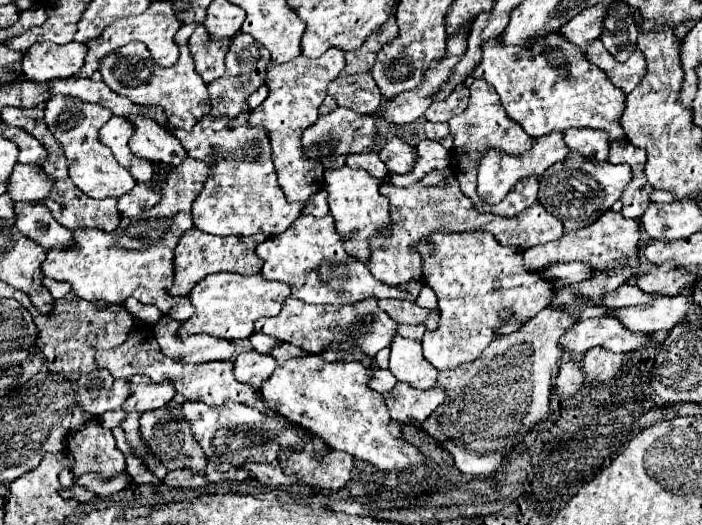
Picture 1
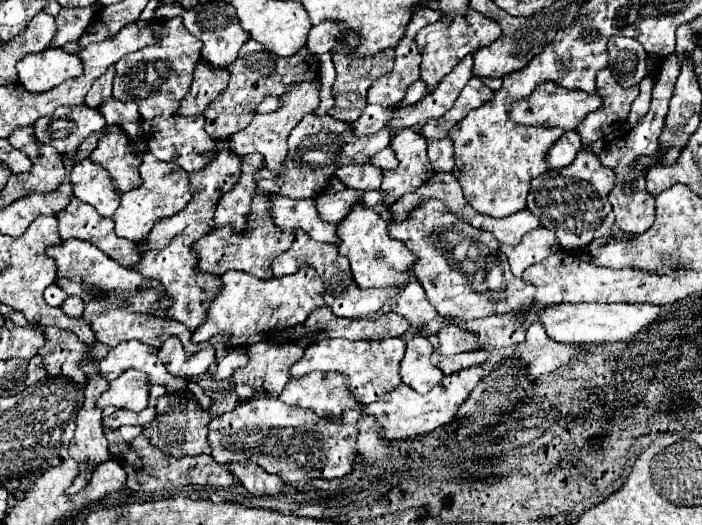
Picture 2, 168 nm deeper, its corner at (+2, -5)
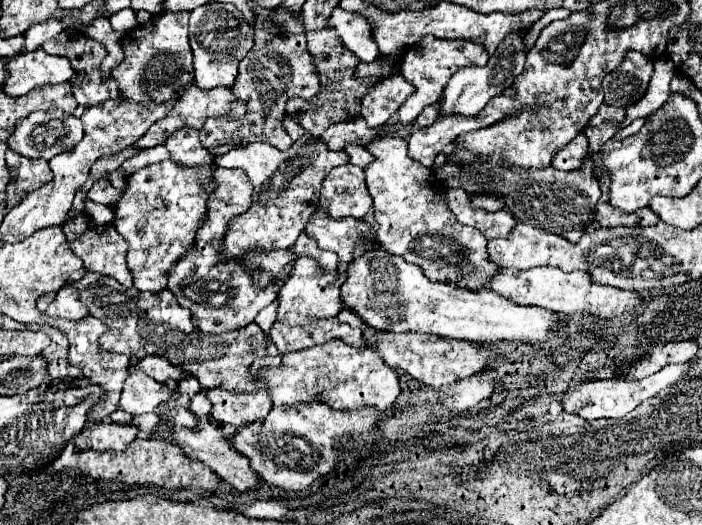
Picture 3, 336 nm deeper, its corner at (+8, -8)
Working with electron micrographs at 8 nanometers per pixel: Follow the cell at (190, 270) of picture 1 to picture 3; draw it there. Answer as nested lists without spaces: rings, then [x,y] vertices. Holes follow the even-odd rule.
[[[307,133],[301,135],[287,151],[273,149],[267,143],[253,143],[215,157],[215,165],[219,167],[241,167],[249,175],[251,185],[255,185],[251,207],[229,221],[227,233],[221,241],[219,257],[227,261],[235,259],[239,265],[243,265],[245,271],[253,277],[253,285],[257,285],[257,289],[269,285],[273,273],[261,267],[253,269],[249,261],[241,259],[241,255],[249,251],[265,253],[273,249],[289,249],[317,207],[315,191],[321,195],[323,177],[329,173],[329,169],[345,163],[349,163],[349,155],[345,151],[325,149],[325,143],[319,137],[311,137]]]

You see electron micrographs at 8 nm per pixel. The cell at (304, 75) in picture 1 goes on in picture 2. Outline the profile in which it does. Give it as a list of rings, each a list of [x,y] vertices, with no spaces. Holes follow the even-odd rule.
[[[303,82],[303,84],[295,86],[289,94],[281,96],[283,106],[277,112],[273,112],[273,114],[257,114],[243,132],[235,134],[235,138],[229,140],[231,150],[237,156],[259,152],[265,158],[265,164],[269,166],[269,170],[279,170],[283,158],[287,156],[287,136],[289,136],[289,132],[295,128],[295,124],[301,122],[301,118],[305,114],[313,112],[319,106],[319,88],[321,88],[321,82]]]

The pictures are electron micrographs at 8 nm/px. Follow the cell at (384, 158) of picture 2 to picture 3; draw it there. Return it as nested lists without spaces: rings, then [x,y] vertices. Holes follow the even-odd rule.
[[[347,145],[345,151],[349,153],[349,157],[351,157],[349,161],[351,161],[353,165],[359,165],[359,167],[365,169],[369,163],[373,163],[373,155],[369,155],[367,149],[361,147],[361,145]]]

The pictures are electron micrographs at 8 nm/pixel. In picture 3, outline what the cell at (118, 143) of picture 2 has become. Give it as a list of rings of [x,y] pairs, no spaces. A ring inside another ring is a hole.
[[[105,175],[105,177],[101,177],[101,179],[97,179],[97,181],[93,183],[93,187],[89,189],[87,197],[89,197],[91,201],[95,201],[95,203],[113,207],[113,205],[123,197],[123,191],[117,189],[117,187],[113,187],[111,181],[107,179],[107,175]]]

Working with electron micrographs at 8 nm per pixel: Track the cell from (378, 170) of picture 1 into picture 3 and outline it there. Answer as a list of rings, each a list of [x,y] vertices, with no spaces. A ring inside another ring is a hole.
[[[347,163],[335,167],[325,177],[319,207],[325,209],[331,217],[351,215],[355,219],[361,219],[371,205],[373,199],[367,193],[365,173],[361,167]]]

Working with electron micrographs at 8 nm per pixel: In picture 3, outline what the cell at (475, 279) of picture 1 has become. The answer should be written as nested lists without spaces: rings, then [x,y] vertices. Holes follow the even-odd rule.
[[[379,137],[365,149],[377,159],[365,169],[375,221],[379,223],[377,241],[389,253],[419,265],[431,281],[449,281],[449,285],[467,289],[475,287],[477,279],[489,281],[499,267],[489,261],[487,239],[477,229],[465,227],[455,219],[445,203],[445,187],[435,179],[433,171],[407,157],[407,141],[401,137]]]

